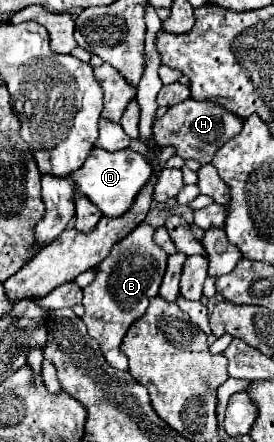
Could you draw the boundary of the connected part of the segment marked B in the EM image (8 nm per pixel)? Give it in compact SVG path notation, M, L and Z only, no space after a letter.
M141 222L111 248L109 258L95 266L95 280L83 288L85 314L81 320L87 326L89 336L99 342L107 362L119 370L127 370L127 356L119 350L119 344L131 324L145 314L149 300L159 294L159 286L167 268L169 256L155 244L153 234L155 228L147 222Z

